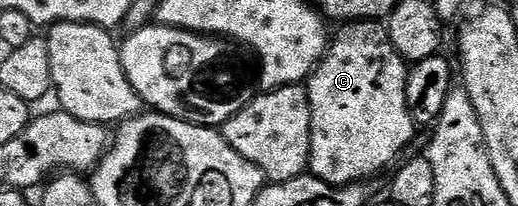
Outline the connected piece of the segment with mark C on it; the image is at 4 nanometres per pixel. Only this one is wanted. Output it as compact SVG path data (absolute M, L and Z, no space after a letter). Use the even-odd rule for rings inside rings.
M359 19L357 21L346 21L337 32L333 32L329 47L326 48L326 56L318 62L314 69L314 74L308 80L308 90L310 92L310 112L312 113L312 125L310 126L310 166L309 174L315 175L320 181L331 183L334 187L347 187L350 183L369 180L369 175L378 175L410 142L414 139L416 124L412 116L408 113L406 104L406 72L408 64L406 60L396 53L392 45L390 35L386 32L385 26L381 22L373 19Z

